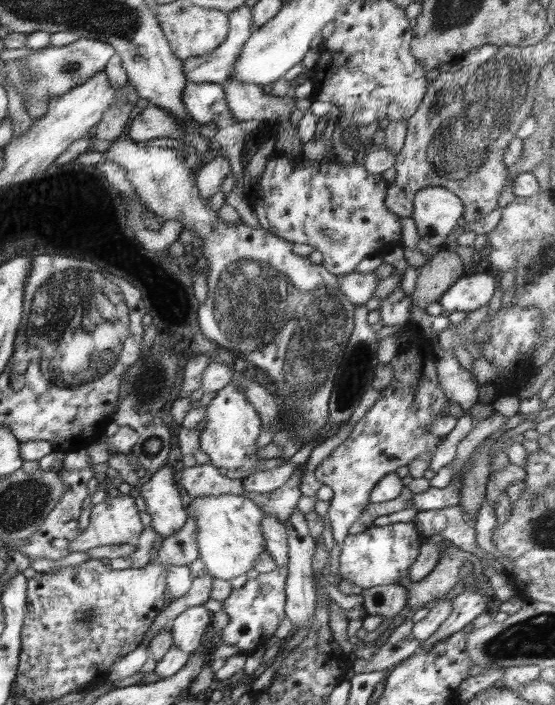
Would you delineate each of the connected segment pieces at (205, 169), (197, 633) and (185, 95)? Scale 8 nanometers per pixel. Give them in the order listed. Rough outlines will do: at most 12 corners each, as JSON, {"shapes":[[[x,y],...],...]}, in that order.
{"shapes":[[[217,155],[196,176],[199,196],[221,191],[234,163]],[[203,604],[175,616],[173,644],[182,652],[205,645],[213,613]],[[187,80],[186,112],[218,130],[238,122],[221,84]]]}

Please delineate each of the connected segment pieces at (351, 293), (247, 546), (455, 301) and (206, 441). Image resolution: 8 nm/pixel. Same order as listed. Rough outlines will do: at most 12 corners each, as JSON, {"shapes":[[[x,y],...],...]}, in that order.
{"shapes":[[[376,273],[339,276],[352,304],[366,305],[378,286]],[[246,496],[192,498],[199,559],[213,578],[254,569],[264,511]],[[464,274],[440,298],[443,312],[489,306],[494,274]],[[236,384],[209,402],[201,450],[232,480],[257,473],[264,426]]]}

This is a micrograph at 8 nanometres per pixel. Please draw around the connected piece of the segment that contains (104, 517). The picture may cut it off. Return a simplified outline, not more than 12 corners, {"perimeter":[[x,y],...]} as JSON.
{"perimeter":[[135,494],[90,506],[90,524],[67,548],[132,545],[147,519]]}

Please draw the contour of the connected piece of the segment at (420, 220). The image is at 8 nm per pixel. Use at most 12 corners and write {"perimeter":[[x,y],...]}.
{"perimeter":[[422,188],[411,218],[420,239],[445,247],[463,216],[446,188]]}

